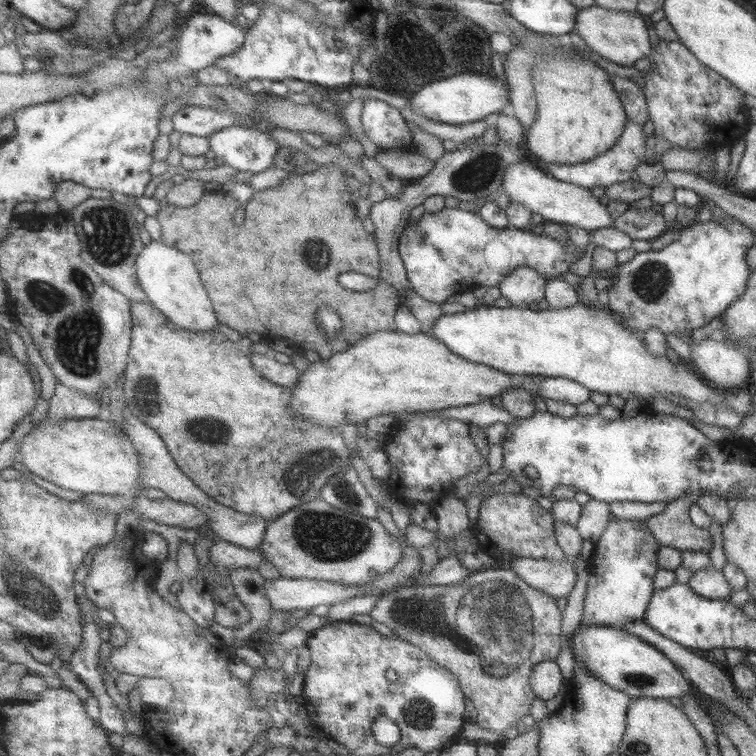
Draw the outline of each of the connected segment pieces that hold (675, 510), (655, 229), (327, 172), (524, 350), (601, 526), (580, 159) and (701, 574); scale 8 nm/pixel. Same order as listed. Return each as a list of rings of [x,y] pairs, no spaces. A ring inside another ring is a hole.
[[[690,495],[674,499],[660,514],[644,519],[645,528],[651,532],[659,546],[678,550],[709,552],[713,538],[709,529],[696,527],[688,515],[694,503]]]
[[[631,207],[613,220],[613,227],[636,240],[651,242],[667,231],[667,225],[656,226],[656,211]]]
[[[326,164],[320,165],[317,171],[312,173],[294,175],[293,177],[287,178],[282,181],[281,185],[272,187],[266,190],[256,191],[256,196],[253,195],[252,200],[246,208],[246,220],[244,224],[236,224],[236,216],[238,216],[238,208],[242,206],[240,200],[236,196],[232,195],[232,192],[206,192],[203,197],[193,207],[180,207],[176,205],[169,205],[166,209],[160,211],[158,214],[163,224],[164,238],[163,241],[168,243],[168,246],[179,248],[182,252],[188,253],[195,261],[199,264],[200,272],[203,276],[203,282],[208,284],[207,290],[210,292],[212,301],[216,306],[217,314],[220,316],[220,321],[238,331],[242,335],[248,335],[250,332],[258,334],[269,334],[271,336],[282,337],[287,339],[294,344],[300,344],[306,347],[306,350],[312,350],[317,352],[323,359],[330,359],[340,352],[346,352],[350,350],[350,347],[358,344],[371,334],[379,331],[400,331],[398,322],[396,322],[396,314],[403,305],[402,295],[396,287],[390,283],[386,283],[382,279],[383,275],[383,258],[381,257],[381,248],[379,247],[378,236],[376,233],[370,233],[364,228],[364,222],[358,214],[356,214],[356,206],[354,198],[352,198],[352,189],[346,182],[346,175],[344,172],[350,174],[348,170],[344,170],[339,164]],[[356,271],[374,278],[381,278],[380,285],[374,290],[368,290],[368,292],[356,292],[344,288],[340,284],[340,274],[344,272]],[[324,304],[334,304],[338,308],[339,315],[344,320],[344,329],[339,334],[337,341],[329,337],[329,334],[320,327],[318,322],[318,308],[324,306]]]
[[[584,296],[572,307],[558,310],[548,308],[539,312],[518,309],[511,305],[498,308],[498,306],[480,303],[476,308],[466,310],[462,314],[443,314],[433,325],[432,334],[440,341],[444,341],[454,353],[508,374],[541,374],[543,377],[569,378],[582,383],[591,391],[617,394],[625,399],[632,395],[642,396],[647,404],[652,402],[652,397],[656,394],[666,398],[668,395],[678,395],[697,403],[727,406],[742,418],[754,414],[751,410],[753,407],[751,385],[744,388],[732,388],[731,392],[727,392],[727,389],[712,387],[694,367],[686,365],[684,361],[673,365],[666,355],[661,358],[652,355],[644,344],[644,334],[628,331],[626,325],[616,319],[612,311],[608,311],[608,306],[599,310],[592,302],[587,304]]]
[[[590,499],[583,505],[583,511],[576,528],[582,539],[596,543],[603,535],[608,523],[613,519],[613,512],[607,502]]]
[[[543,54],[533,66],[535,91],[538,94],[537,119],[528,127],[528,147],[532,156],[549,164],[574,165],[583,163],[610,150],[628,120],[618,93],[612,87],[612,78],[605,69],[590,60],[579,60],[571,54]]]
[[[711,567],[697,570],[690,577],[687,585],[696,594],[712,600],[728,599],[733,593],[723,572]]]

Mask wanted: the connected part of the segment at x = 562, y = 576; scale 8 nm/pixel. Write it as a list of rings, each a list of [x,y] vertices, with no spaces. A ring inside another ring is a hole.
[[[520,558],[515,559],[512,565],[524,582],[554,598],[568,596],[576,584],[573,560],[552,563],[545,559]]]

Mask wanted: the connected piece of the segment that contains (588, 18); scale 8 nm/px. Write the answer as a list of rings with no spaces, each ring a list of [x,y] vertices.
[[[592,5],[580,9],[575,18],[574,31],[594,52],[622,66],[632,66],[636,60],[646,60],[653,51],[652,42],[648,35],[648,18],[636,11],[608,10],[601,6]]]

